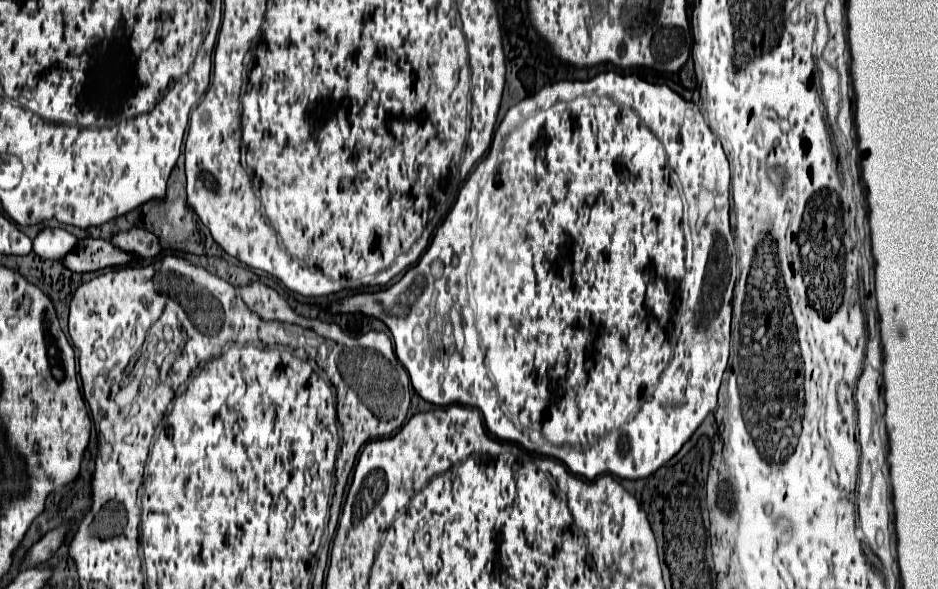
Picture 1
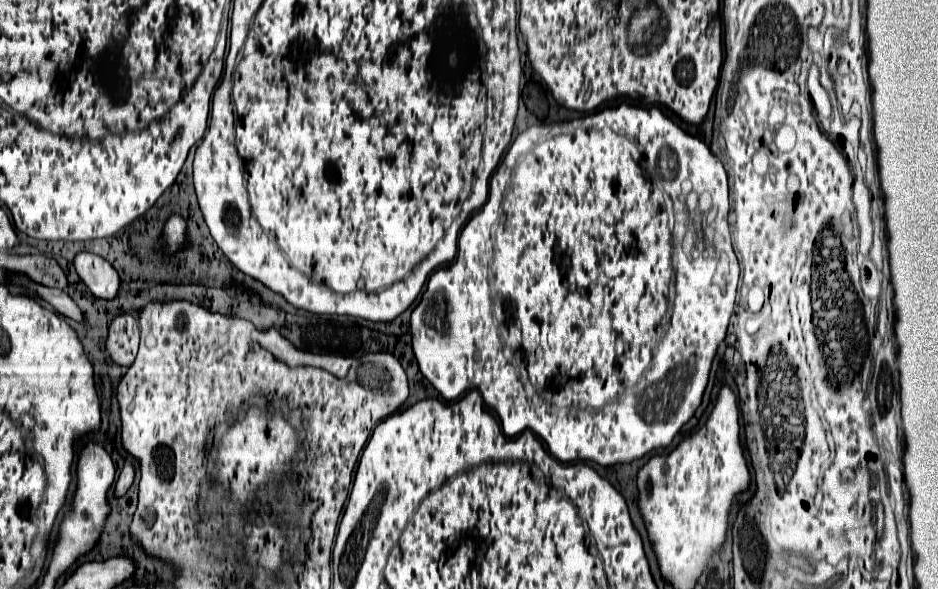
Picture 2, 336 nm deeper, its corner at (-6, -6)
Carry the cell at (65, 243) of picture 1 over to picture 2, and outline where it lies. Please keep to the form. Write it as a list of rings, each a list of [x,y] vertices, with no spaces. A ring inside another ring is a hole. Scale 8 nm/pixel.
[[[79,252],[73,260],[73,266],[79,278],[87,284],[87,288],[97,298],[113,298],[119,290],[119,274],[117,270],[97,254]]]

